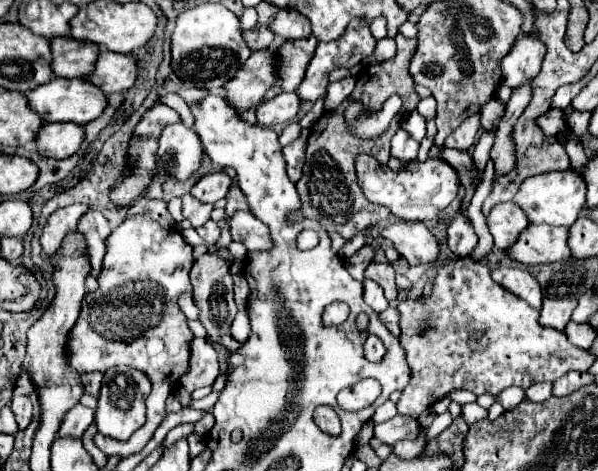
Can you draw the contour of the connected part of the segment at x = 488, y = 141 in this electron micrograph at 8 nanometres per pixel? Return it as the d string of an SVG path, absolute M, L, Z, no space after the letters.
M491 129L491 131L481 131L479 143L477 143L475 149L473 149L473 159L475 159L475 163L479 165L479 169L485 169L485 165L487 165L487 161L489 161L489 151L491 151L493 139L495 139L493 129Z

